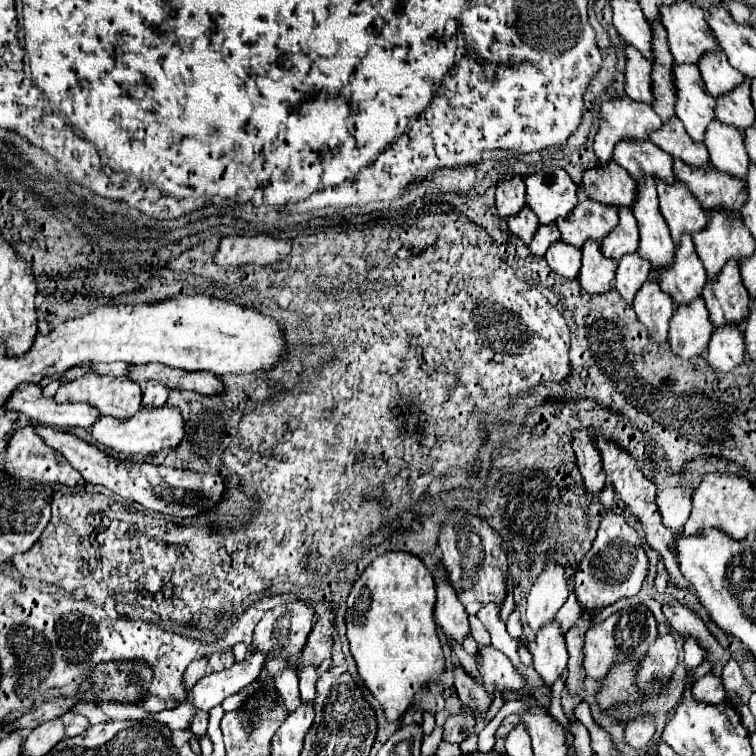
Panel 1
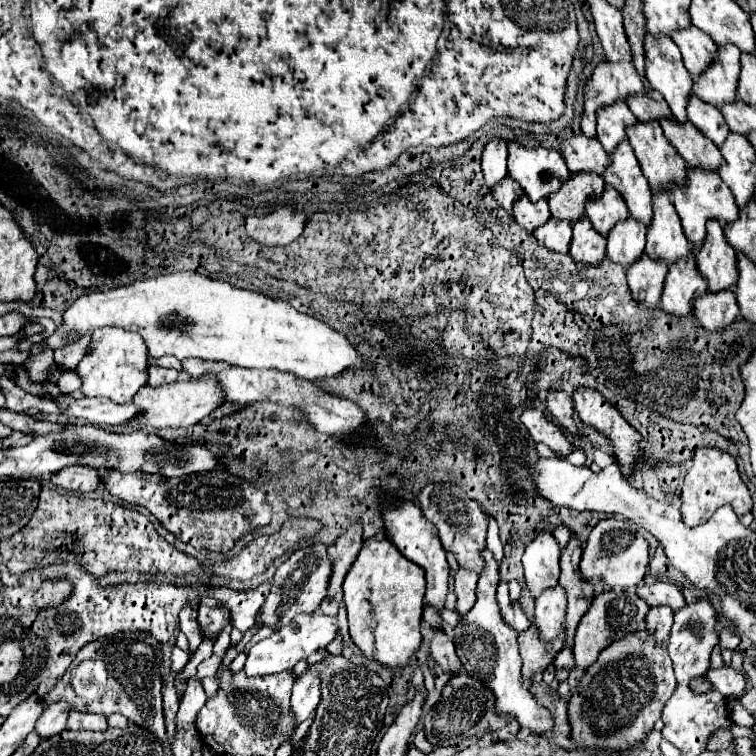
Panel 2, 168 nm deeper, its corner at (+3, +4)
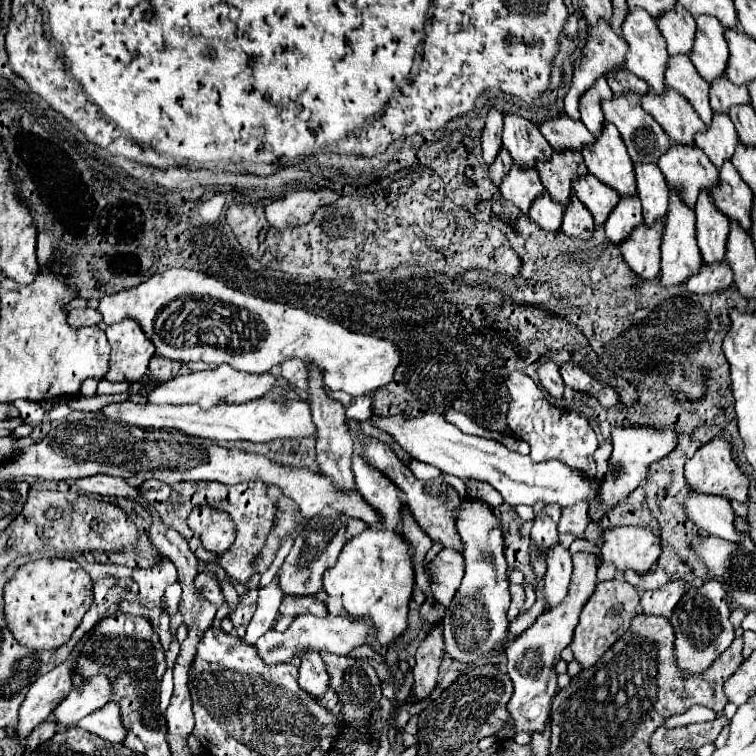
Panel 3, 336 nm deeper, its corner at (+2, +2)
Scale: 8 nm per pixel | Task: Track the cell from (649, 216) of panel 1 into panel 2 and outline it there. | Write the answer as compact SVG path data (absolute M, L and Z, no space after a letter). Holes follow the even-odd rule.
M621 141L611 153L611 165L601 175L605 185L617 189L629 209L629 215L637 221L649 225L653 217L651 209L651 187L645 175L639 169L639 161L629 145L629 141Z

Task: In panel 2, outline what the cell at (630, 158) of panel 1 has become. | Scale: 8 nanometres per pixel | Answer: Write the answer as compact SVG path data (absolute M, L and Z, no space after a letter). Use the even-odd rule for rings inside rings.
M615 101L611 105L597 109L597 139L607 149L607 153L613 153L615 145L627 139L625 127L635 121L637 121L635 115L623 101Z

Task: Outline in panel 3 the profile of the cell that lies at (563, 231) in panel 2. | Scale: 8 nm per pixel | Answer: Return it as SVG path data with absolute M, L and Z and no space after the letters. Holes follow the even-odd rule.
M548 193L538 197L532 203L532 209L528 211L530 221L534 221L538 227L542 227L548 233L560 233L560 219L564 215L564 207L554 203Z

